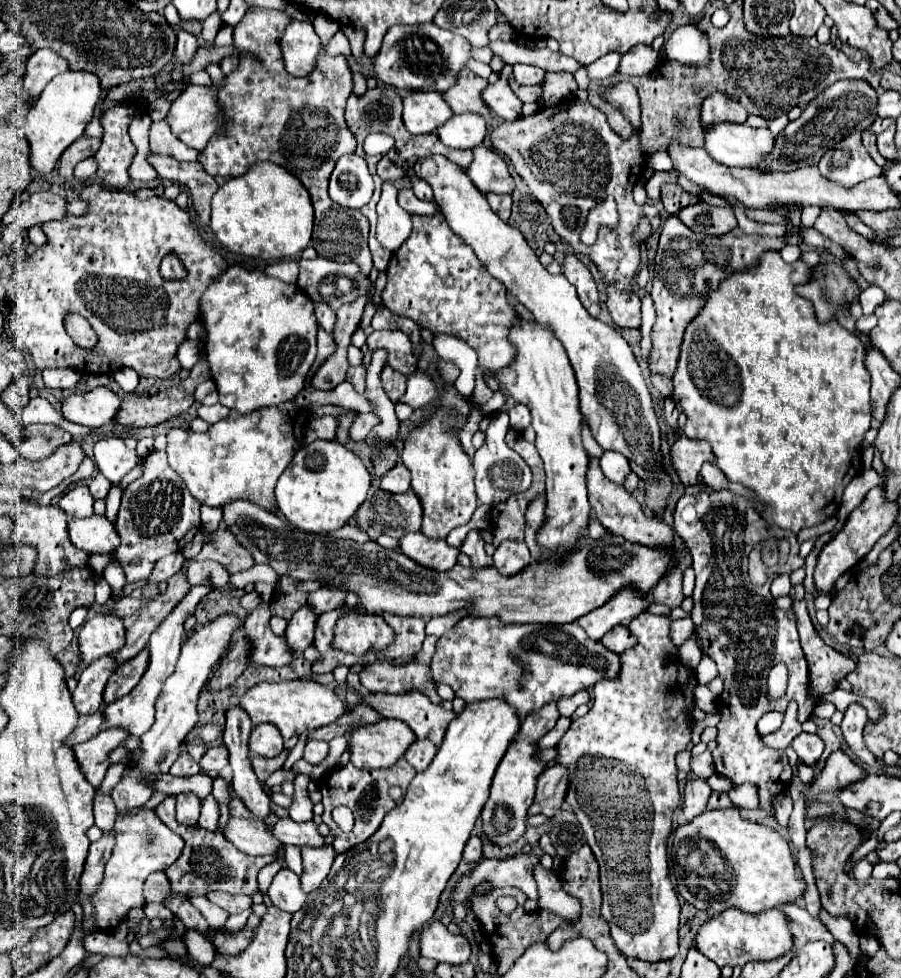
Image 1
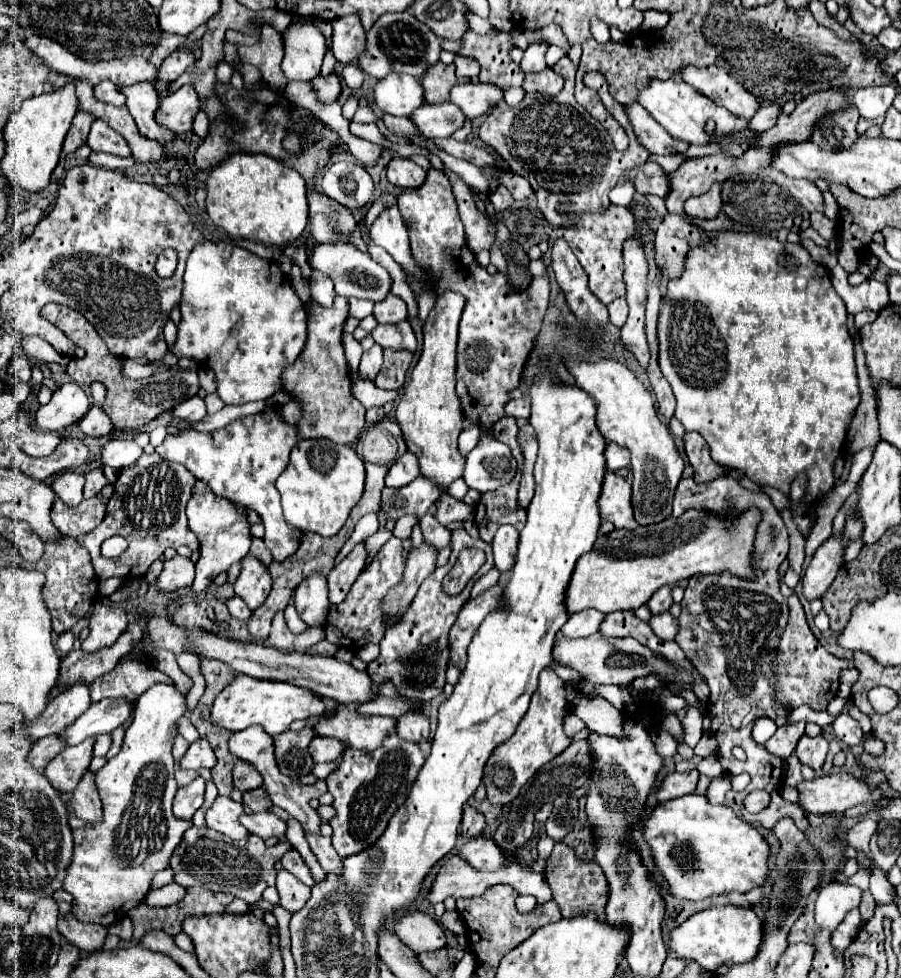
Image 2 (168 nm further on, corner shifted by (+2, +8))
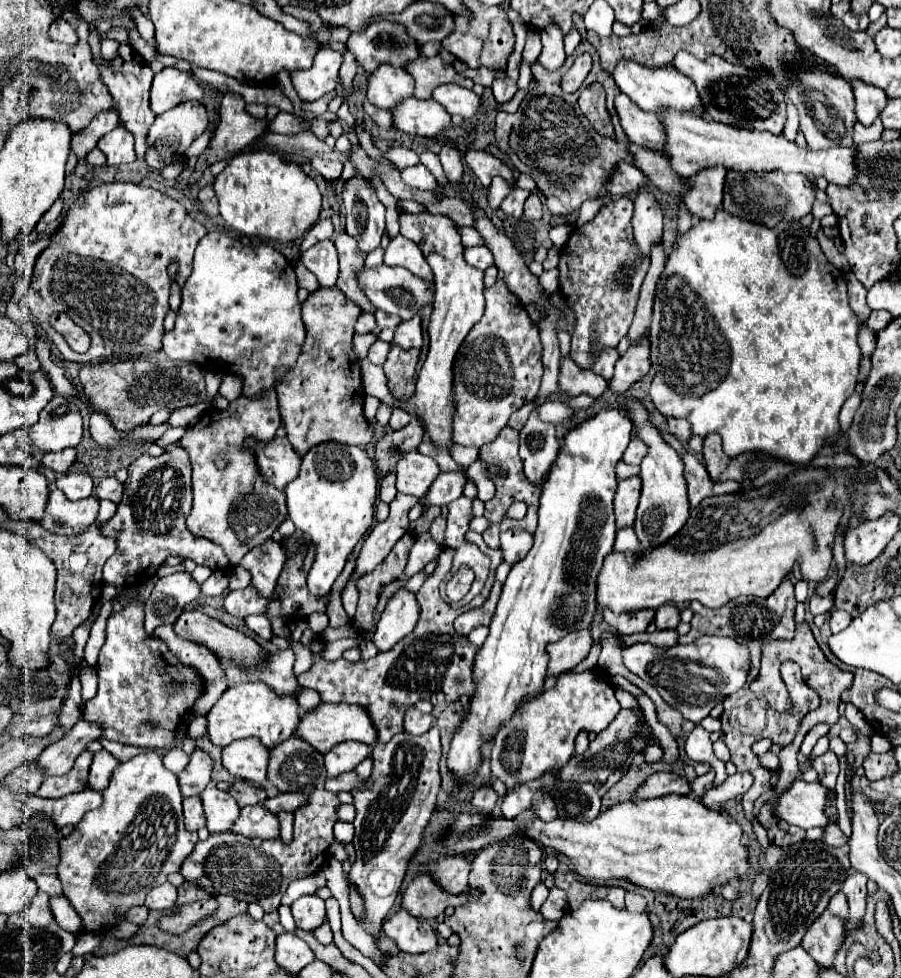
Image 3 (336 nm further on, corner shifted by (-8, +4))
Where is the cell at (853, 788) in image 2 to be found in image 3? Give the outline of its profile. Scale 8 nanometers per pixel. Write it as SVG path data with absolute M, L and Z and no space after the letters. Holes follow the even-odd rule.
M797 779L787 789L787 793L783 793L775 801L775 813L789 825L797 825L803 829L825 827L833 823L829 813L825 811L825 805L831 795L833 791L819 781L807 783L803 779Z

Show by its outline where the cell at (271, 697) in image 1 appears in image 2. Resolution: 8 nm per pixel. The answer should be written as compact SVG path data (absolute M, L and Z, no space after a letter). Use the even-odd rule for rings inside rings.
M237 675L213 701L211 723L227 731L243 731L249 725L261 725L271 737L289 729L295 719L307 719L311 715L323 715L325 703L309 689L285 685L281 681L265 681L249 675Z

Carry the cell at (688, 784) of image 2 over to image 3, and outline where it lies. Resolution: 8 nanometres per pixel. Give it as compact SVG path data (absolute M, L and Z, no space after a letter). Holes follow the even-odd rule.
M655 773L637 791L637 797L655 799L655 797L665 797L669 793L689 795L691 793L691 785L689 785L687 777L677 775L677 773Z

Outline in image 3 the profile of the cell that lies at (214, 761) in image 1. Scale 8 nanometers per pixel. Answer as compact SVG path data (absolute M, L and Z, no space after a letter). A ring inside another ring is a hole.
M195 747L195 751L191 753L191 761L185 767L183 773L179 773L179 785L181 785L181 793L183 797L191 797L191 795L199 795L207 783L211 781L213 775L213 759L209 753L205 753L203 749Z

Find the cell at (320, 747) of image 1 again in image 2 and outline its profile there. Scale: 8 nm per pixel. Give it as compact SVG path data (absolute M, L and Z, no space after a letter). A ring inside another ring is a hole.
M313 737L309 745L309 753L315 763L331 763L339 755L343 755L345 745L333 737Z

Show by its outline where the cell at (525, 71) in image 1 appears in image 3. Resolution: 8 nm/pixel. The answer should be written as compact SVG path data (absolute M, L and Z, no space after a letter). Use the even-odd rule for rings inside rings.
M555 25L547 27L541 31L541 39L543 39L543 51L539 55L539 63L547 69L547 71L557 71L563 63L565 63L565 49L563 49L563 35L559 33L559 29L555 29Z

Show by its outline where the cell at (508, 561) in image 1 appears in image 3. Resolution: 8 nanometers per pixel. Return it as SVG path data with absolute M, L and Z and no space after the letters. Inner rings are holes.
M509 529L509 531L505 531L501 535L503 559L507 563L511 563L511 565L517 563L519 559L523 559L529 553L531 545L533 545L533 537L527 531L513 531L513 529Z

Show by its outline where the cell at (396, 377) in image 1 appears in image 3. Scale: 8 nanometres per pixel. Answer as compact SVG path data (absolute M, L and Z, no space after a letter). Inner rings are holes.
M391 347L389 357L383 365L383 371L389 379L389 389L397 399L407 399L415 391L415 367L419 351L417 349L399 349Z

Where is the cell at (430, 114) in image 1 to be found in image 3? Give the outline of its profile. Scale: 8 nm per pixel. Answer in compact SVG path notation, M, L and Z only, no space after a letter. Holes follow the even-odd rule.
M381 65L381 69L369 75L367 81L367 99L385 111L393 111L403 99L413 97L413 91L413 77L405 69L391 65Z

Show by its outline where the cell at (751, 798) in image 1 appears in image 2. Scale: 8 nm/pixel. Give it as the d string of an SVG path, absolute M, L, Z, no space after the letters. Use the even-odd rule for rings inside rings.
M721 775L721 777L715 777L705 793L707 801L713 803L713 805L721 805L723 799L725 799L725 793L731 789L731 779L727 775Z

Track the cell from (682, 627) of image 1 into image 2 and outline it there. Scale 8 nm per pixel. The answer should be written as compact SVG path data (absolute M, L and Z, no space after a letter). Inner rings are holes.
M659 613L651 617L651 629L659 639L671 641L677 635L677 619L671 613Z

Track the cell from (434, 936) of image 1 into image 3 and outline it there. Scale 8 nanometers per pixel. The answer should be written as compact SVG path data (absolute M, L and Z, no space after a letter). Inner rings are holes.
M405 909L383 921L383 931L397 941L405 953L429 953L439 947L439 935L431 921L417 919Z

